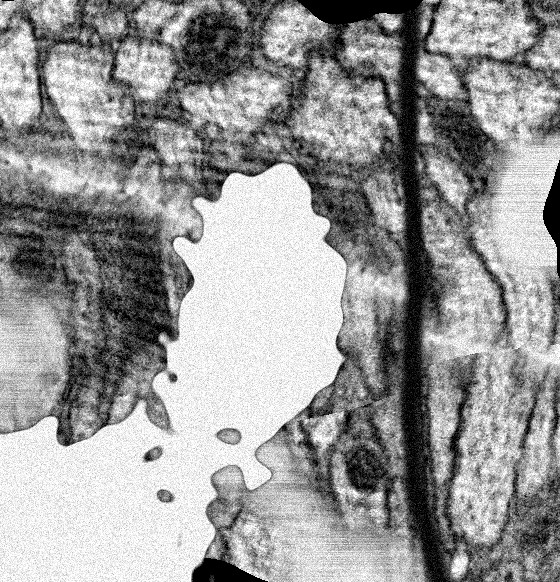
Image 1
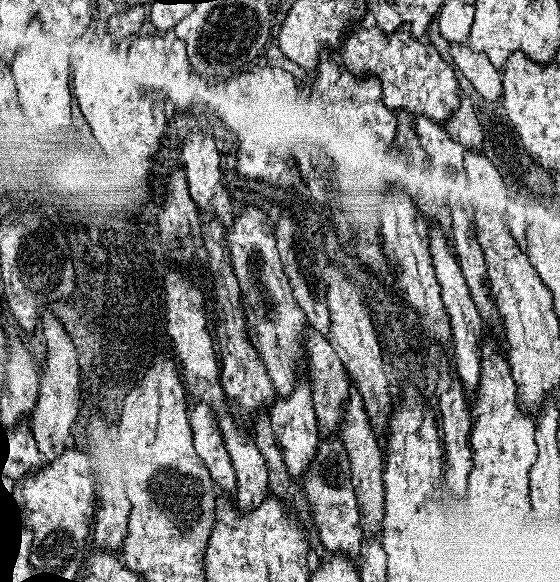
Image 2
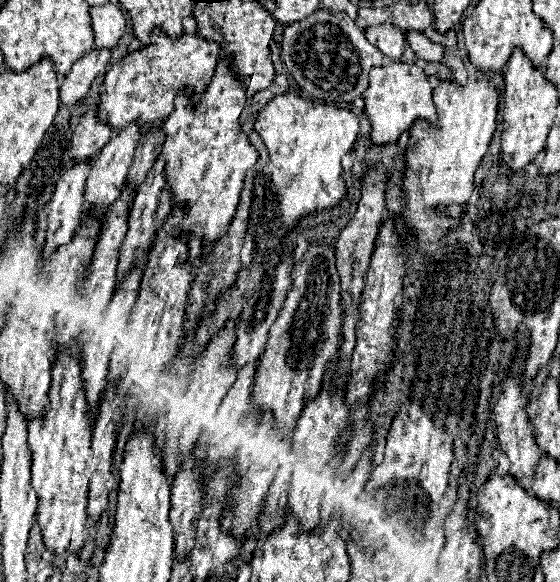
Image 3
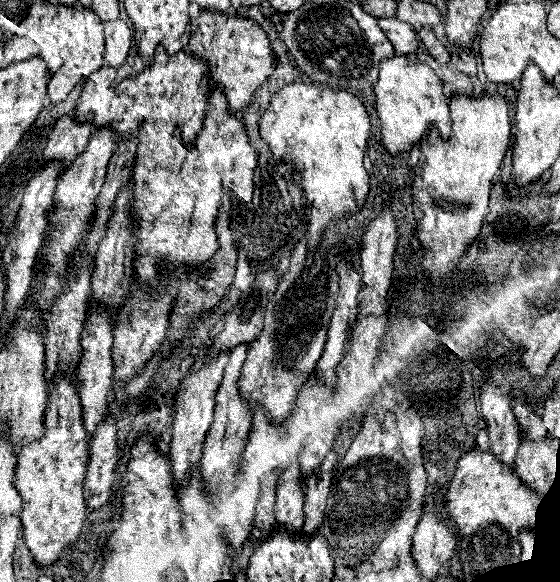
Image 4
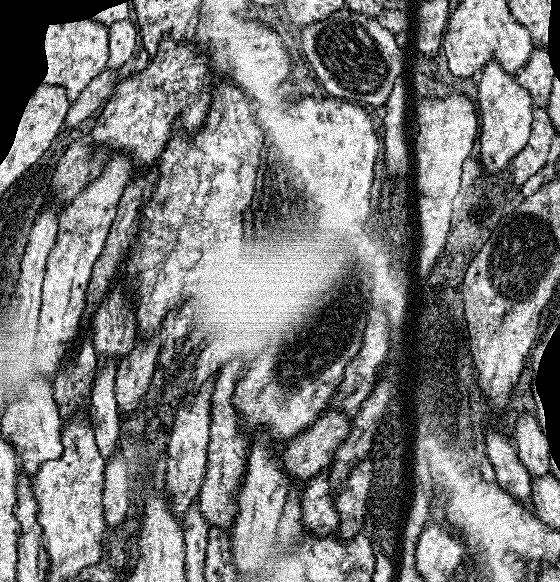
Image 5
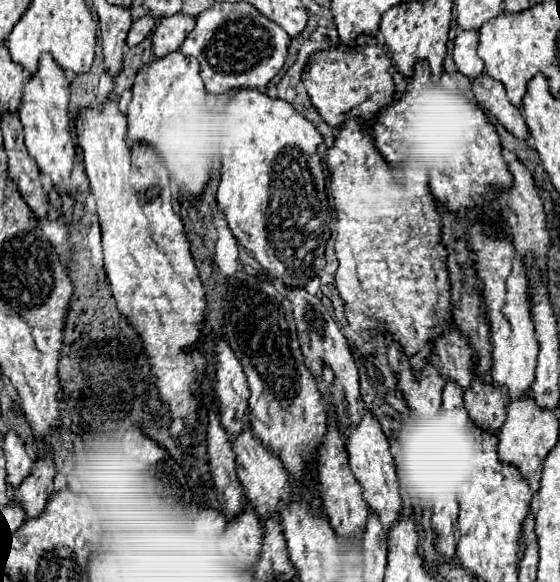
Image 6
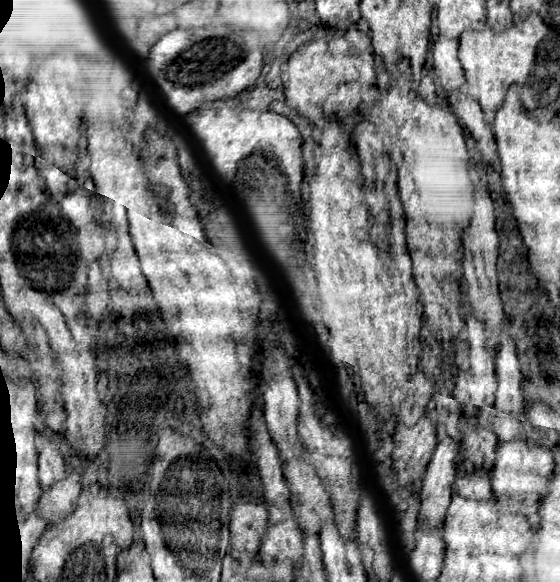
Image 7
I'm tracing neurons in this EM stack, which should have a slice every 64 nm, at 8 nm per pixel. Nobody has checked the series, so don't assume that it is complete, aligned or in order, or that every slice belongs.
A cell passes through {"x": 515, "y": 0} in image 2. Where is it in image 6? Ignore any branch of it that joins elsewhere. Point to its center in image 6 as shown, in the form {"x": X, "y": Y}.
{"x": 543, "y": 39}

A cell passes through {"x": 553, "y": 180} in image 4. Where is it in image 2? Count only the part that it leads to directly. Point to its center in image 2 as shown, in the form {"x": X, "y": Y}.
{"x": 5, "y": 96}

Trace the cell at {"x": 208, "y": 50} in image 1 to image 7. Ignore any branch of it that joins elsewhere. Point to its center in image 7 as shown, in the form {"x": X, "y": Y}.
{"x": 208, "y": 67}

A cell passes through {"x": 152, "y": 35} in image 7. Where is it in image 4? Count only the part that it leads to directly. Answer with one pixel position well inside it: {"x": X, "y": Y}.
{"x": 378, "y": 7}

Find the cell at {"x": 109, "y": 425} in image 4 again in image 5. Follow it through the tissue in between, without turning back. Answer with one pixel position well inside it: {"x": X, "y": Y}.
{"x": 114, "y": 497}

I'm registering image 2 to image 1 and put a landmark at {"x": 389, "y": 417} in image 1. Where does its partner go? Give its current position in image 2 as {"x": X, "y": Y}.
{"x": 353, "y": 422}

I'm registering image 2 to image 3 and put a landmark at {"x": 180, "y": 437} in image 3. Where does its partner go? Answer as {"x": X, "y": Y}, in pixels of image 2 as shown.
{"x": 377, "y": 435}

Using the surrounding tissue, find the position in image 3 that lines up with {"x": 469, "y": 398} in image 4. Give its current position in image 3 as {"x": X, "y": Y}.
{"x": 488, "y": 432}

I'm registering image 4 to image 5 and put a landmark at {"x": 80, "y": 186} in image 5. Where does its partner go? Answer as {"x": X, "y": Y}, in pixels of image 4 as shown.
{"x": 60, "y": 178}

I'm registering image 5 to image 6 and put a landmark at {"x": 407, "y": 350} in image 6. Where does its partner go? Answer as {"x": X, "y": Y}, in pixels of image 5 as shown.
{"x": 146, "y": 358}

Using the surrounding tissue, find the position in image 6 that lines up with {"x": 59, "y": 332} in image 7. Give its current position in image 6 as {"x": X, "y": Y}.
{"x": 24, "y": 341}

